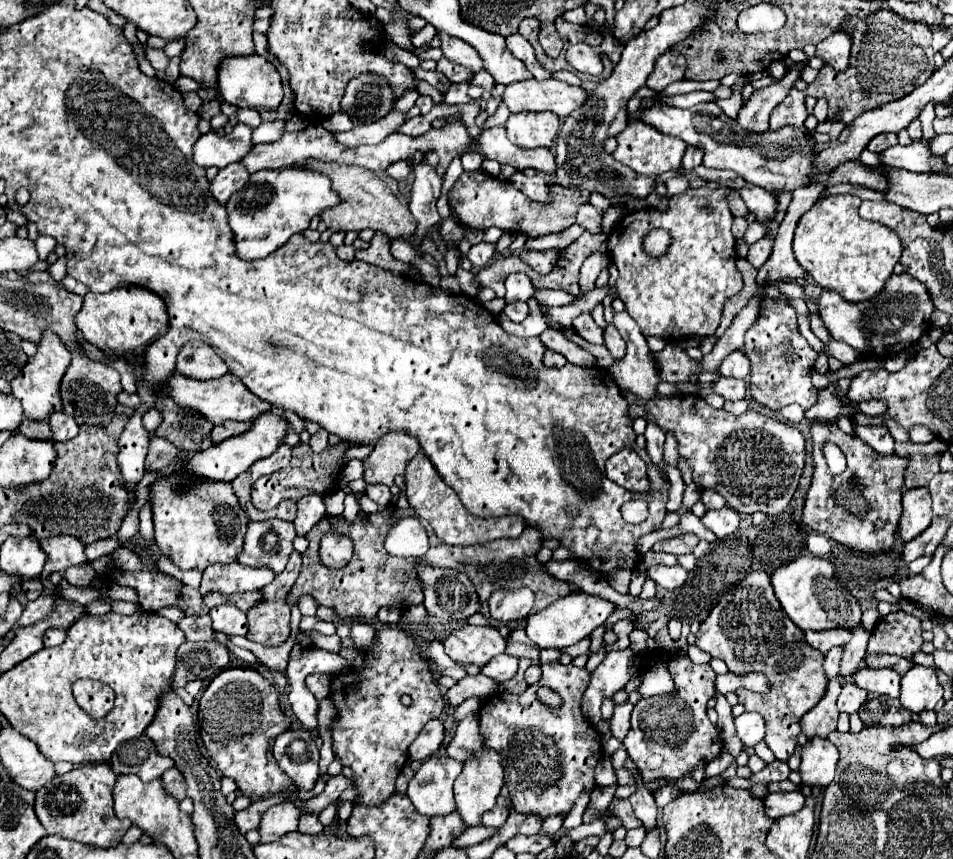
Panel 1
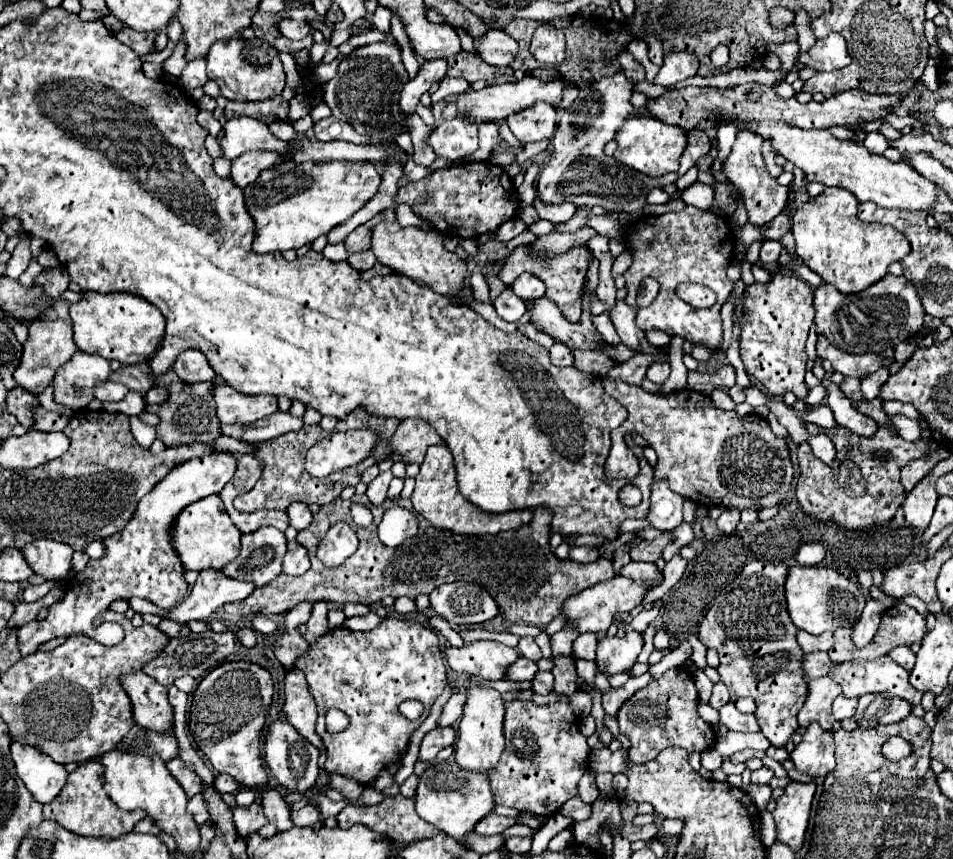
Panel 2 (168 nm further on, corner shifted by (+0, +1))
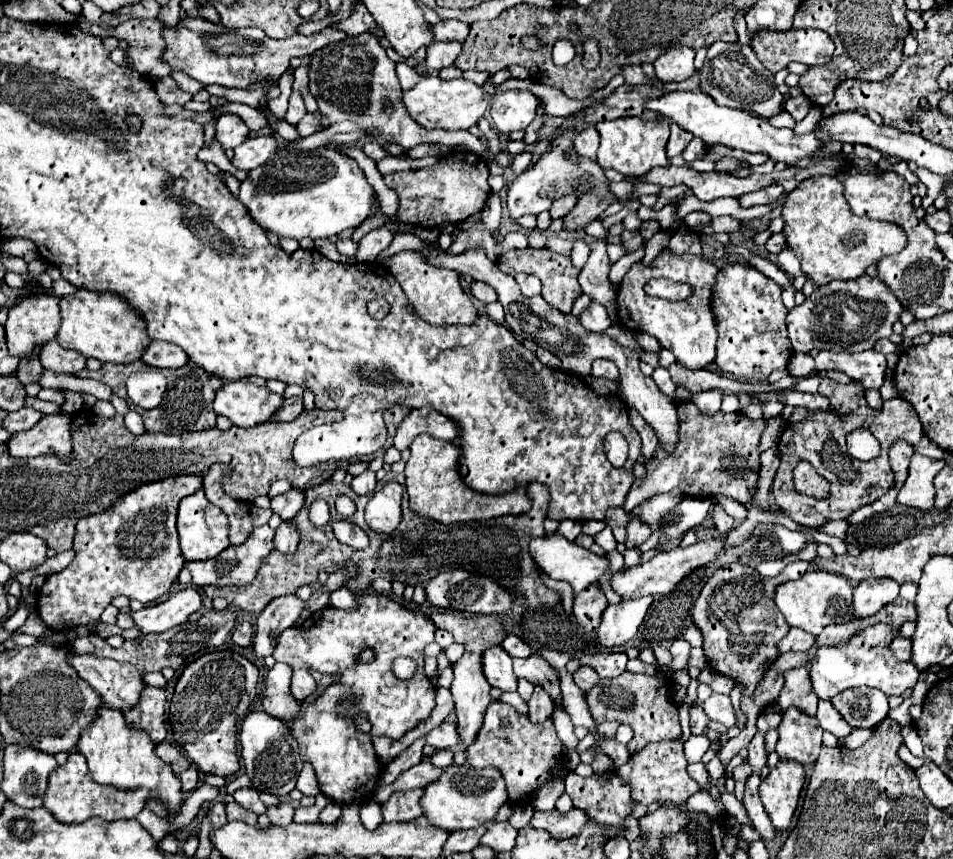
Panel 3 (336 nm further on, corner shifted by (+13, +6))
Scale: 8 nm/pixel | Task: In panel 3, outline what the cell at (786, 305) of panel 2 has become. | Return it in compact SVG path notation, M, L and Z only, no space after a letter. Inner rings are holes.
M731 262L717 272L717 282L713 284L711 290L713 290L711 310L713 310L717 330L719 330L717 358L715 358L717 368L723 374L729 374L733 378L753 380L753 382L755 380L765 382L773 370L787 370L793 350L787 338L787 324L785 324L787 308L783 306L783 300L781 300L783 288L771 278L767 278L765 274L761 274L759 270L755 270L753 266L743 264L743 262Z

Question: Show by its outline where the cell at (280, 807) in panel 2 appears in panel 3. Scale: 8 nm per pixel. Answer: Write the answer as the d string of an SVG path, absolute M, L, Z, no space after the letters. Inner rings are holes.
M239 788L233 794L233 798L239 806L243 806L243 808L255 812L255 814L265 814L265 810L267 810L267 806L259 800L259 792L253 790L253 788Z

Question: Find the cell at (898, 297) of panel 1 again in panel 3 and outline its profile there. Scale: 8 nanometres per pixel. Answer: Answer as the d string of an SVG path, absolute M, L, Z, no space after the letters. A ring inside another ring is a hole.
M859 276L855 280L833 280L825 286L815 288L813 294L801 306L795 306L787 314L789 340L793 344L793 350L797 352L809 352L813 348L831 350L831 352L863 352L873 348L873 344L879 338L889 338L893 334L893 324L899 320L901 312L903 306L899 304L899 300L877 278Z

